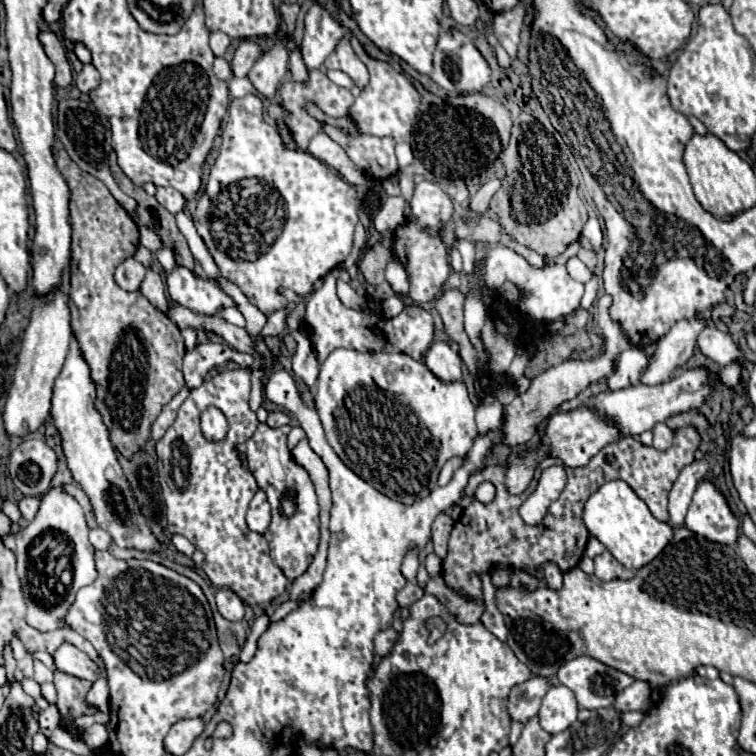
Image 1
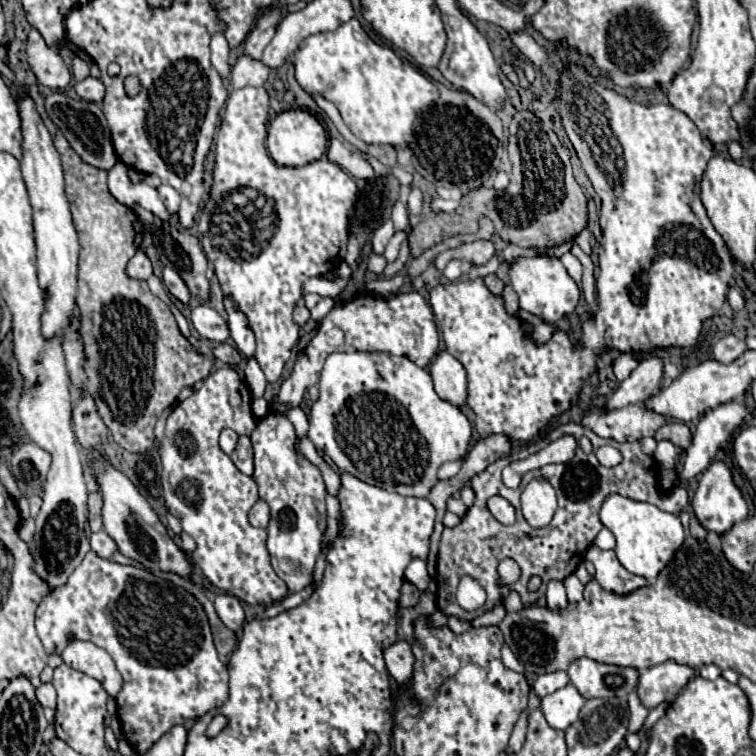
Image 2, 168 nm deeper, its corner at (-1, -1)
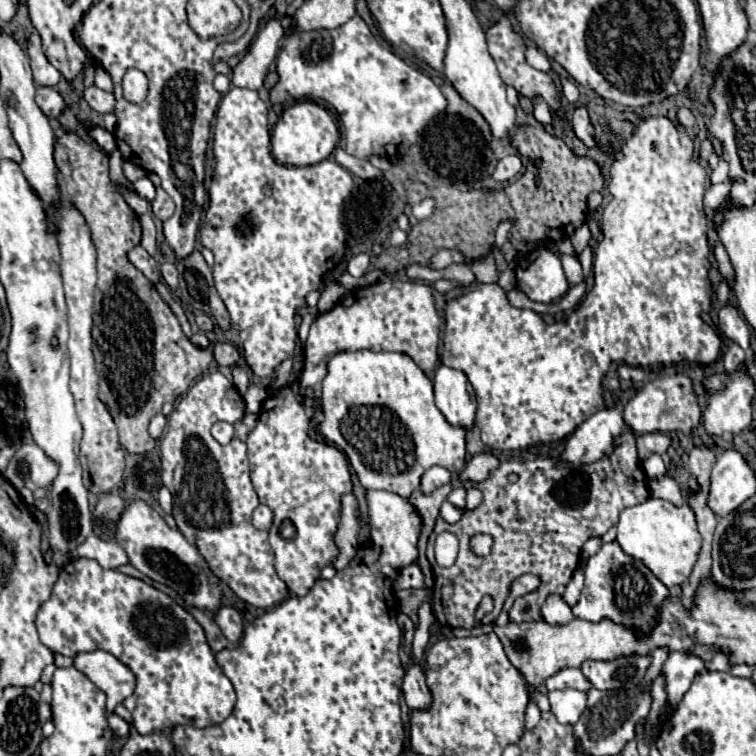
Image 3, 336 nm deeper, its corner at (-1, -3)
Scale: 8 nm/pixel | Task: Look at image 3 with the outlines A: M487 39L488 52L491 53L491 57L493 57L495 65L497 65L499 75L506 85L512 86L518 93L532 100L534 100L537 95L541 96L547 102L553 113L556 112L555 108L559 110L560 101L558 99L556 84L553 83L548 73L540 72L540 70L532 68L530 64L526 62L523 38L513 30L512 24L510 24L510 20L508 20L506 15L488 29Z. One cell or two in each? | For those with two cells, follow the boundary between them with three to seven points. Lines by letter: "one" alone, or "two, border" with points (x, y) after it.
A: one

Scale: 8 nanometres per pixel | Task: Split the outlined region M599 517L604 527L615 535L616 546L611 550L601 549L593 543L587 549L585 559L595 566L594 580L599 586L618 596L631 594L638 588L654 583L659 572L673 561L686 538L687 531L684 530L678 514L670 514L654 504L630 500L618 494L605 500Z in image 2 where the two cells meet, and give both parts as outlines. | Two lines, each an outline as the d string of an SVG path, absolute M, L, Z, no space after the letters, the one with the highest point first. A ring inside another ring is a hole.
M618 494L605 500L601 505L599 517L604 527L615 535L614 552L622 566L629 572L643 576L649 583L654 583L659 572L673 561L686 538L687 531L684 530L678 514L670 514L654 504L630 500Z
M593 543L587 549L585 559L595 566L594 580L606 592L624 596L650 585L643 576L626 570L619 562L614 549L601 549Z

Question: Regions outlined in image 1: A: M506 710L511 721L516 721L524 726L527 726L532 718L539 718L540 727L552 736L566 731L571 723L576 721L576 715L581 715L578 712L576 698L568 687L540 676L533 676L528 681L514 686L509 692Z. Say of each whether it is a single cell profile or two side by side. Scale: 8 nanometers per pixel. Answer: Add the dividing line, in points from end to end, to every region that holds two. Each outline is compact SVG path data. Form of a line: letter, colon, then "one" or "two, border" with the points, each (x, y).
A: two, border (552, 682), (541, 698), (537, 717)

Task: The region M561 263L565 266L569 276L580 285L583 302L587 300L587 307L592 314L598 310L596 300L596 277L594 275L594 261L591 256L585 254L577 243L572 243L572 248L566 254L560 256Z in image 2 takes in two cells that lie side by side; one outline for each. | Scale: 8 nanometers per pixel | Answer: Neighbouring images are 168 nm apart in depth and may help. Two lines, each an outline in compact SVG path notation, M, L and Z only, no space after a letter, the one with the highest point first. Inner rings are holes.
M572 243L570 250L573 256L576 256L582 265L582 280L580 282L581 298L583 302L587 300L587 307L592 314L598 310L598 302L596 300L596 277L594 275L594 261L591 256L585 254L577 243Z
M566 252L560 256L561 263L565 266L569 276L573 278L573 281L580 285L582 280L582 265L576 256L573 256L571 252Z

